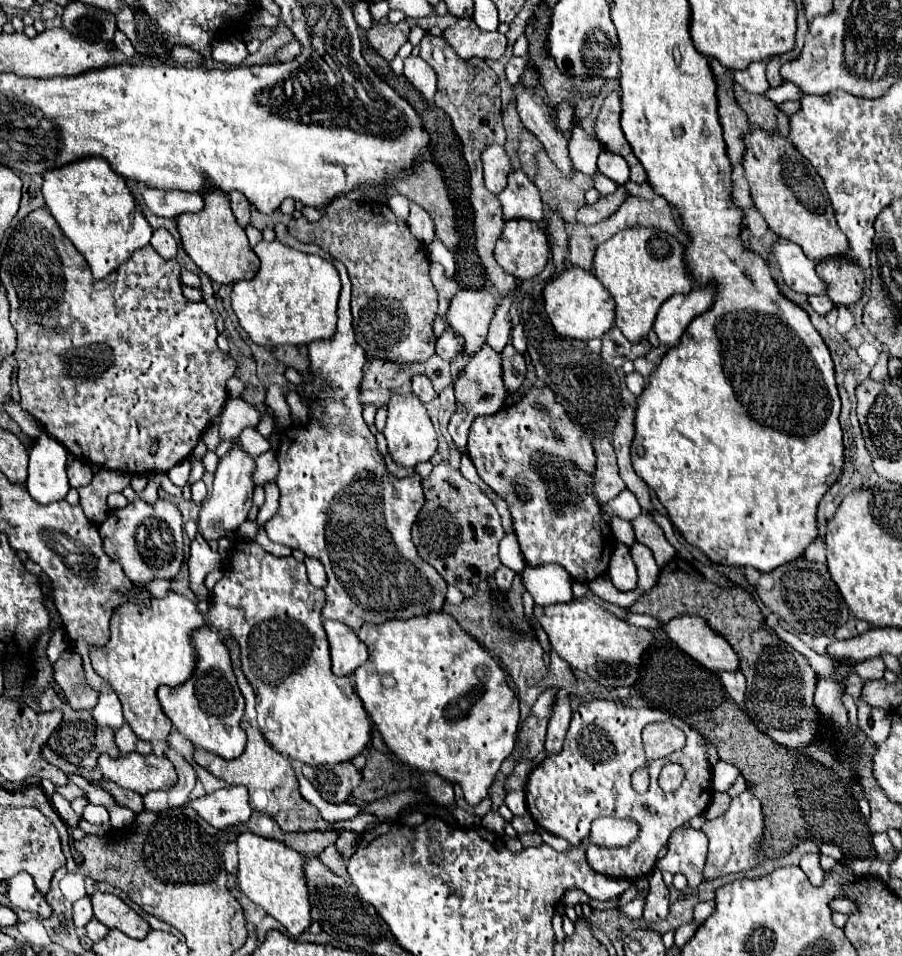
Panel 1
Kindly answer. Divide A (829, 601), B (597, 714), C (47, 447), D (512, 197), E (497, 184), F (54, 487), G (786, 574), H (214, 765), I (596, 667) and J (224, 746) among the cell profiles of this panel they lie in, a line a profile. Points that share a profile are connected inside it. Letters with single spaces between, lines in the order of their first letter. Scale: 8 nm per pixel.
A G
B
C F
D
E
H
I
J

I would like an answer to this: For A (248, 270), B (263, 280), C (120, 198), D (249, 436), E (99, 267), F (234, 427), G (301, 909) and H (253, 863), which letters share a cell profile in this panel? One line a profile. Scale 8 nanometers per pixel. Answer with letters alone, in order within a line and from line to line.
A
B
C E
D
F
G H

